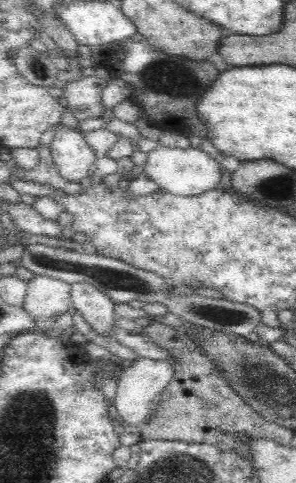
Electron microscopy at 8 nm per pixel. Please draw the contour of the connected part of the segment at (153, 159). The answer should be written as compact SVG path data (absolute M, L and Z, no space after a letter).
M159 146L148 153L148 162L144 171L161 191L168 191L176 196L193 197L203 192L218 189L223 168L207 152L200 147L170 148Z

